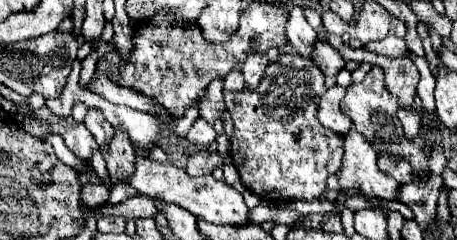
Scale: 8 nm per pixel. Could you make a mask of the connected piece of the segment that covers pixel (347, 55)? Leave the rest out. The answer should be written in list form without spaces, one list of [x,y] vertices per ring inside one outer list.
[[[337,36],[337,42],[329,42],[329,44],[335,46],[345,60],[357,60],[357,62],[369,62],[369,64],[381,66],[385,72],[385,84],[387,84],[389,92],[399,98],[399,104],[403,108],[411,106],[413,96],[415,96],[415,88],[419,82],[419,70],[411,58],[407,58],[407,56],[405,58],[377,56],[377,54],[371,54],[363,48],[353,50],[339,36]]]

